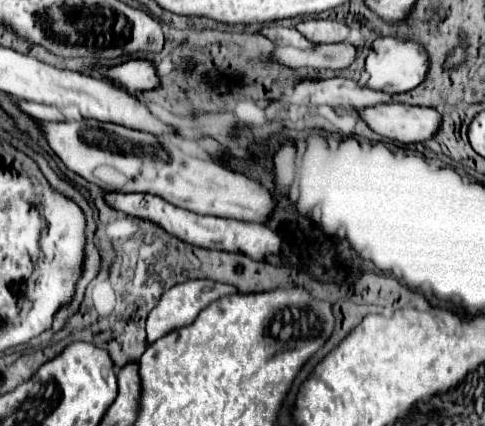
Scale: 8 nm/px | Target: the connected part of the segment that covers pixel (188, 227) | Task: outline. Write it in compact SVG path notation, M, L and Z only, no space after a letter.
M108 193L106 201L108 201L110 207L114 207L118 211L124 211L132 217L150 219L150 221L162 225L170 235L176 235L178 239L182 239L186 243L192 243L192 245L198 245L198 247L206 247L206 249L214 249L214 251L228 251L228 253L242 253L242 255L246 255L254 261L262 261L262 263L266 261L268 255L280 255L282 247L284 247L282 237L276 231L272 231L268 225L198 215L198 213L174 207L158 195L150 195L150 193Z

